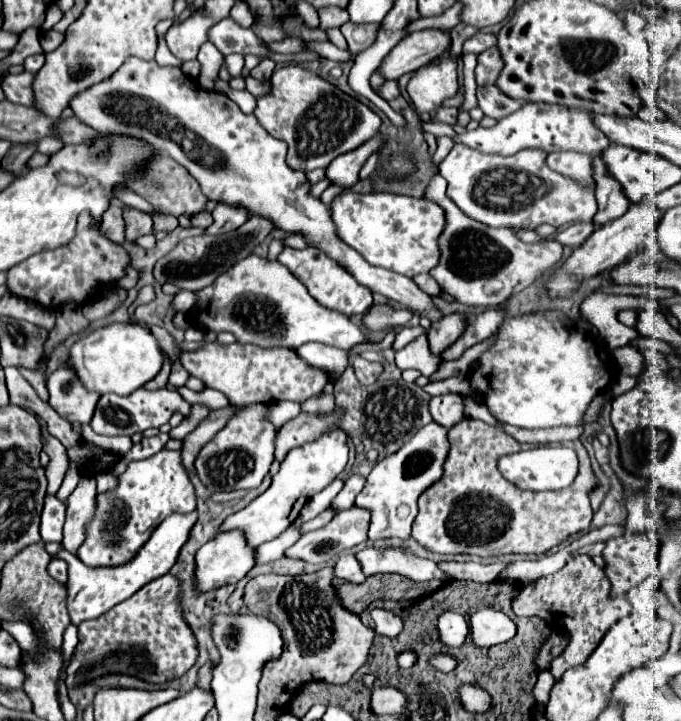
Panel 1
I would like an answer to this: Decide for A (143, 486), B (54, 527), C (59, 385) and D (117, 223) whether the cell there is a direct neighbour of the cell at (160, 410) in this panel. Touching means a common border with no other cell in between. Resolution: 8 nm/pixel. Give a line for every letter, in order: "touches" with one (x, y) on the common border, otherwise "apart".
A: apart
B: apart
C: touches (94, 409)
D: apart

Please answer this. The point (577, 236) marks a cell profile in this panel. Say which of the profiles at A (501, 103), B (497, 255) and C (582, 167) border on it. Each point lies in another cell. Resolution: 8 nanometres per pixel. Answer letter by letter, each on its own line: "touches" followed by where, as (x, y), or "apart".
A: apart
B: touches (559, 242)
C: apart

